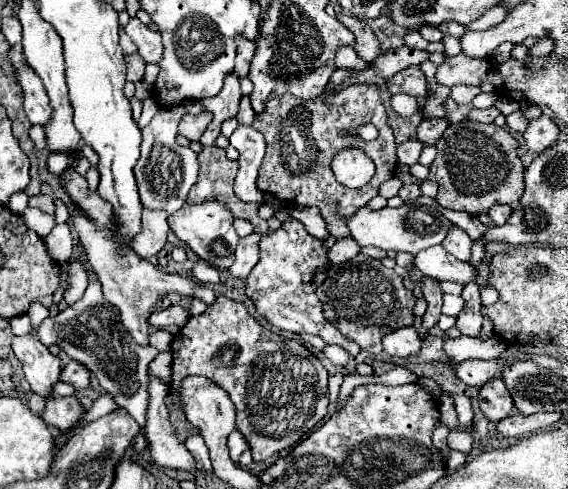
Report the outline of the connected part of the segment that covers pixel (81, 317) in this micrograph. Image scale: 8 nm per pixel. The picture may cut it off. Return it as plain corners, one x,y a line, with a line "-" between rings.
90,281
84,297
54,317
46,317
38,327
38,337
46,347
58,345
72,359
80,361
98,377
100,385
116,397
118,407
124,407
142,427
146,425
148,411
148,363
158,355
150,345
132,341
120,319
120,311
102,295
100,283

